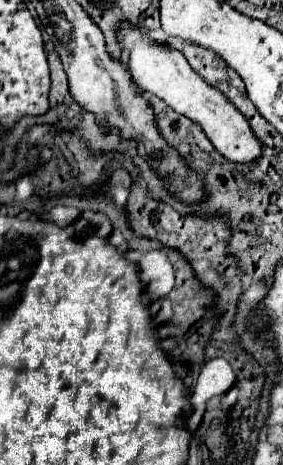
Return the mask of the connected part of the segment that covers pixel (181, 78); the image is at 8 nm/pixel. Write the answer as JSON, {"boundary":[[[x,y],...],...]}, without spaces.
{"boundary":[[[128,22],[122,24],[122,28],[118,30],[118,36],[124,48],[124,54],[128,54],[130,72],[136,84],[146,92],[162,98],[172,110],[196,122],[204,130],[212,146],[226,160],[240,162],[240,164],[254,164],[262,156],[262,142],[254,136],[246,116],[222,92],[218,92],[218,88],[210,86],[204,78],[200,78],[190,68],[188,60],[182,56],[180,50],[146,38],[138,28],[134,28]]]}

